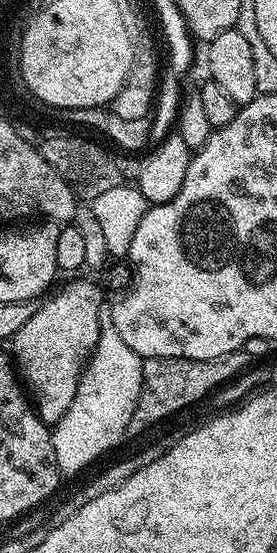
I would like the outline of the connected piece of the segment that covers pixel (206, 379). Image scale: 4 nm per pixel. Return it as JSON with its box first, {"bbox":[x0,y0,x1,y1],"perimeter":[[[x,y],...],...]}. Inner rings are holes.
{"bbox":[128,351,251,438],"perimeter":[[[239,351],[216,359],[184,359],[183,357],[147,357],[142,362],[142,390],[136,403],[136,411],[130,420],[128,430],[132,438],[153,427],[157,421],[202,401],[213,389],[230,381],[246,364],[251,364],[249,354]]]}

